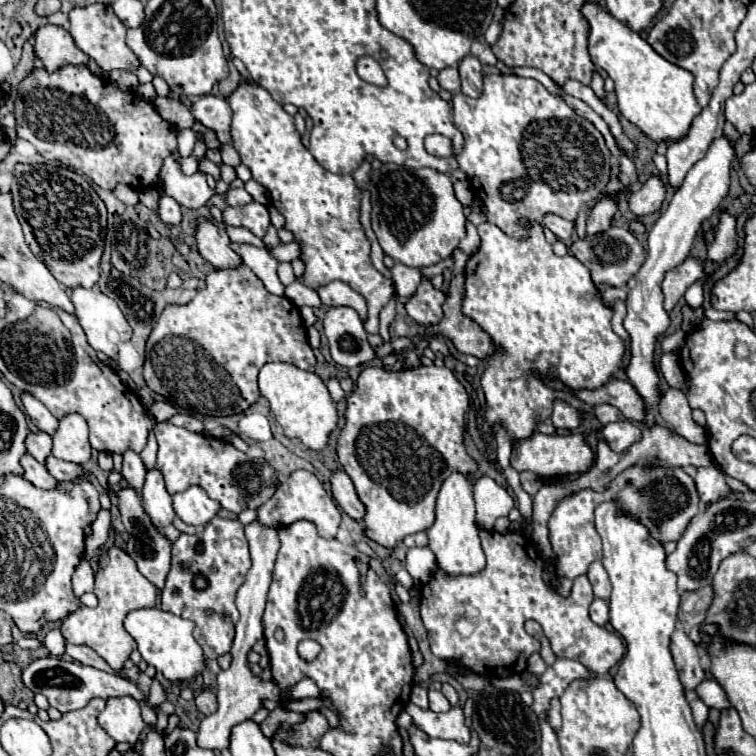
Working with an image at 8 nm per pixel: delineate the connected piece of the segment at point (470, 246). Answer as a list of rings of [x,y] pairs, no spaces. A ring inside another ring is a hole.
[[[468,221],[468,225],[466,225],[466,229],[468,229],[468,235],[460,241],[460,249],[464,251],[464,253],[468,253],[468,255],[472,255],[472,253],[476,253],[478,251],[478,247],[480,247],[480,235],[478,235],[478,231],[476,231],[476,227]]]

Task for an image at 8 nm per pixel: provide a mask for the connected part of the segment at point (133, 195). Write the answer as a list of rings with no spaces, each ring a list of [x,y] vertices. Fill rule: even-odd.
[[[116,185],[114,195],[116,195],[122,203],[126,203],[126,205],[136,205],[136,203],[138,203],[138,193],[136,193],[136,189],[130,187],[130,185]]]

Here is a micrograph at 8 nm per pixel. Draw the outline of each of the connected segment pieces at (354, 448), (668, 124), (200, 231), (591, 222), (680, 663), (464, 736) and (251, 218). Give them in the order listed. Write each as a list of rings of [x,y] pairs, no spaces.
[[[418,365],[400,371],[384,367],[366,367],[356,381],[356,389],[348,397],[344,413],[344,429],[336,439],[336,453],[340,465],[350,475],[358,499],[366,507],[362,527],[366,537],[380,543],[388,551],[396,549],[406,535],[426,531],[434,519],[434,501],[442,481],[454,471],[472,473],[476,463],[466,453],[462,433],[462,413],[468,411],[466,389],[458,383],[448,367]]]
[[[586,1],[580,11],[588,23],[590,59],[616,83],[620,113],[654,141],[676,141],[684,137],[692,119],[702,111],[692,91],[692,73],[660,57],[640,33],[618,21],[600,1]]]
[[[210,217],[196,219],[196,243],[200,255],[214,267],[238,267],[242,259],[230,249],[226,231]]]
[[[612,193],[612,195],[606,195],[604,199],[600,199],[588,213],[588,219],[586,219],[586,231],[590,235],[594,233],[602,233],[610,227],[612,223],[612,217],[614,213],[618,211],[618,193]]]
[[[676,629],[672,635],[670,651],[672,651],[672,657],[674,657],[684,689],[694,691],[694,687],[704,679],[704,669],[700,665],[696,643],[682,629]]]
[[[414,703],[406,705],[406,711],[412,715],[412,721],[430,737],[438,739],[454,739],[458,743],[470,743],[470,729],[466,725],[466,717],[460,705],[452,707],[446,713],[422,711]]]
[[[250,203],[250,205],[242,205],[242,207],[228,207],[226,211],[222,211],[224,221],[230,225],[242,225],[246,229],[250,229],[256,237],[262,237],[266,233],[266,229],[270,227],[270,215],[268,209],[260,203]]]

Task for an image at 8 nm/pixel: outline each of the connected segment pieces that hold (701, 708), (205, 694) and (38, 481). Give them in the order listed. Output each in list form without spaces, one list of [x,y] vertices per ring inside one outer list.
[[[690,697],[690,707],[692,707],[692,715],[694,721],[698,725],[698,729],[704,725],[704,721],[708,719],[708,707],[698,699],[698,697]]]
[[[202,689],[200,695],[196,695],[196,707],[204,713],[204,715],[210,715],[214,713],[214,709],[218,707],[218,699],[216,699],[216,693],[210,691],[210,689]]]
[[[28,453],[20,459],[20,465],[24,469],[24,479],[28,479],[32,485],[40,487],[40,489],[52,489],[56,485],[56,479],[50,477],[50,473],[46,471],[46,467],[42,463],[38,463],[34,457],[30,457]]]

